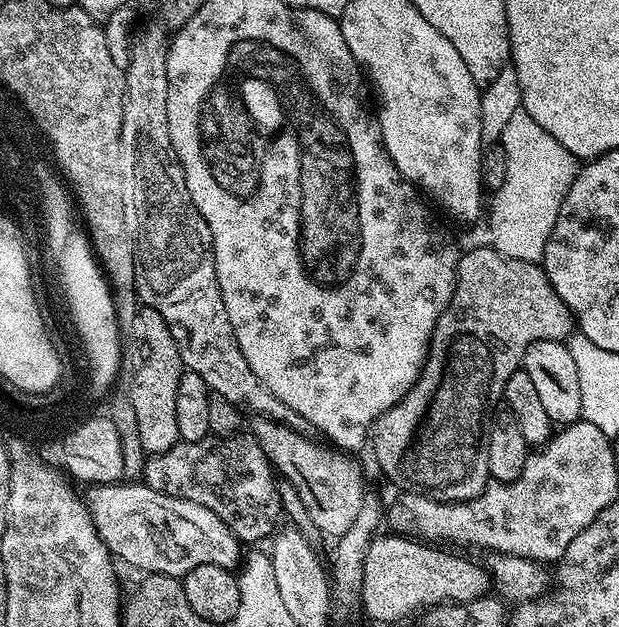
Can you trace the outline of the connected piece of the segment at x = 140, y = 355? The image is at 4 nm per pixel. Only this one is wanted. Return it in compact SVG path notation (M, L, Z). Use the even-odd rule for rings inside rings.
M138 307L127 332L127 356L133 359L133 385L128 385L127 391L139 422L139 442L143 442L147 454L166 452L179 443L179 425L175 422L175 393L183 371L179 346L175 346L163 314L154 308Z

